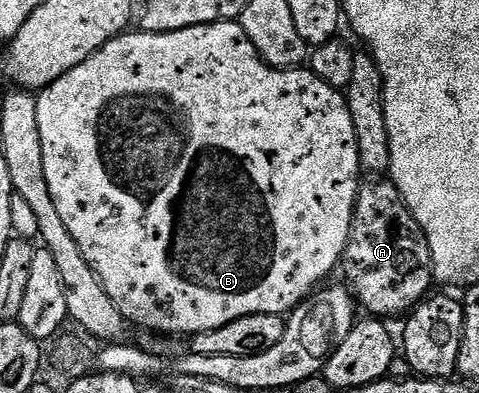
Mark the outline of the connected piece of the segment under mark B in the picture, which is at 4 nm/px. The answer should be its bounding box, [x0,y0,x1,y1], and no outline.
[37,22,361,337]

